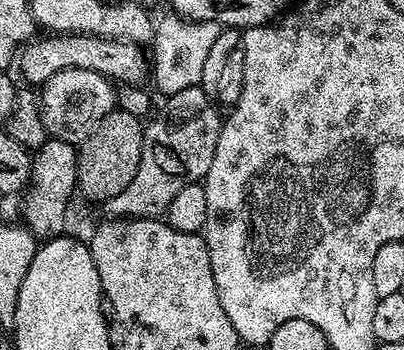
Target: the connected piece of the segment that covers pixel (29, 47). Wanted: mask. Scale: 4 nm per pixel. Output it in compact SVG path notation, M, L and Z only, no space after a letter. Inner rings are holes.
M51 33L50 38L35 37L26 43L20 51L16 66L22 69L27 83L41 84L51 76L68 68L84 68L121 84L123 87L137 87L151 73L152 66L148 54L137 42L123 42L121 38L101 38L98 34ZM142 50L145 50L142 51ZM22 58L22 59L21 59ZM35 82L35 83L34 83Z

